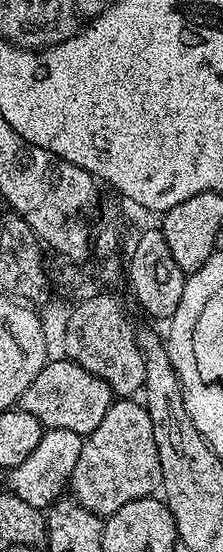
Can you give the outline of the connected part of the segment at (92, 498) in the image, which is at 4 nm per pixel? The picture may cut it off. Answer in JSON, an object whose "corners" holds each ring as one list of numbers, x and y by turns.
{"corners":[[119,398,105,410,101,426,83,441,81,454,69,483,70,495,100,518,112,516,125,502,140,500,160,491,161,458,153,442,153,422,146,407,135,398]]}

